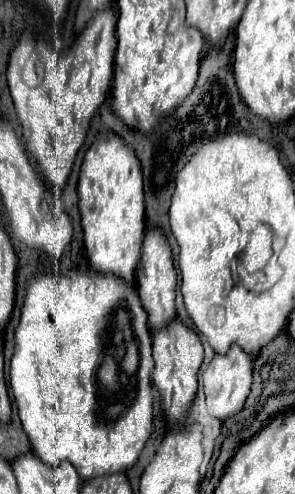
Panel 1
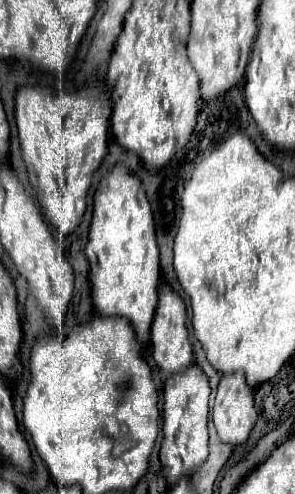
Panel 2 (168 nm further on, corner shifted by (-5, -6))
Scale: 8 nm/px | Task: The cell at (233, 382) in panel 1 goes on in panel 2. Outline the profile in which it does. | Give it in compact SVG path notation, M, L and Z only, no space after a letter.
M245 374L223 376L213 404L213 424L219 440L233 446L245 444L255 420L253 388L245 382Z

